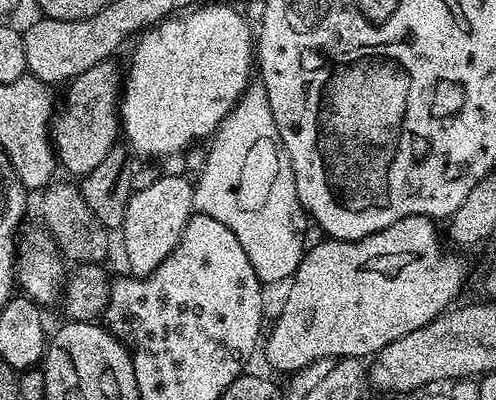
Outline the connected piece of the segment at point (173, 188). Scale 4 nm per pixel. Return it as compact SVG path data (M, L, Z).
M161 177L129 194L119 236L125 244L125 261L129 264L128 272L132 276L145 277L155 271L155 267L159 267L159 263L163 263L171 251L175 251L181 232L195 212L193 187L194 182L190 178L188 181L185 177Z

